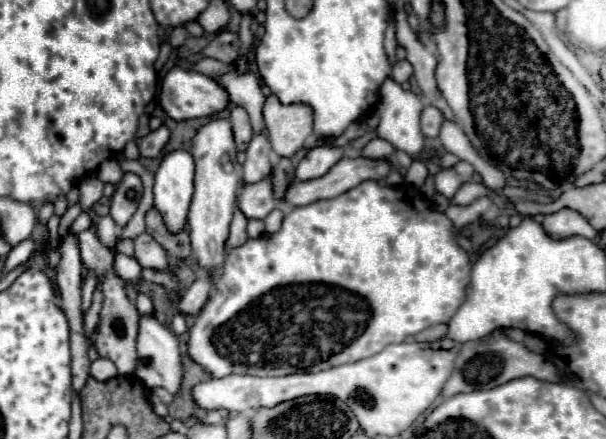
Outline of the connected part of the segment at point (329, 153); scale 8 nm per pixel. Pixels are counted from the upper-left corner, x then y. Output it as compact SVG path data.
M321 146L321 148L313 148L307 152L307 156L299 162L297 170L295 170L295 178L301 182L313 180L313 178L321 178L325 176L339 160L343 158L343 148L329 148L329 146Z

